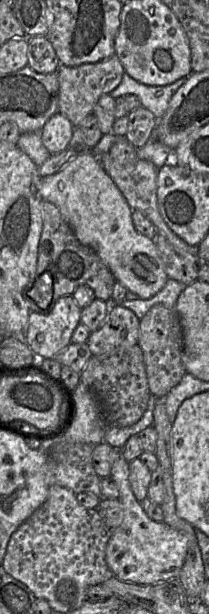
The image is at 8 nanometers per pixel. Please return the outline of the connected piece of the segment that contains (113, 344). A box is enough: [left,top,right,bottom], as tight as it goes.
[86,298,140,356]

